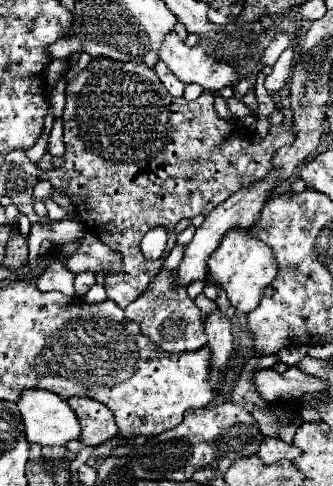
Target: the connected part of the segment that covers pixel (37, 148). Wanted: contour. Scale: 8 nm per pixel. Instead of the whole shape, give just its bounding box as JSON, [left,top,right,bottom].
[26,130,48,164]

